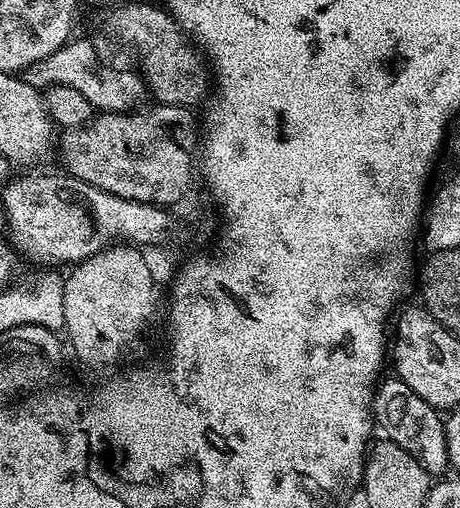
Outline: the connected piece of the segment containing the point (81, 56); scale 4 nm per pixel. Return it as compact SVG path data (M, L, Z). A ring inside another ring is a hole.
M70 39L55 54L35 62L25 69L23 79L33 88L48 90L54 84L67 86L71 90L79 90L87 102L91 102L94 110L101 112L132 112L140 109L147 100L147 85L140 71L129 68L101 68L97 61L97 52L89 40ZM133 71L133 72L132 72ZM142 103L142 104L141 104Z

